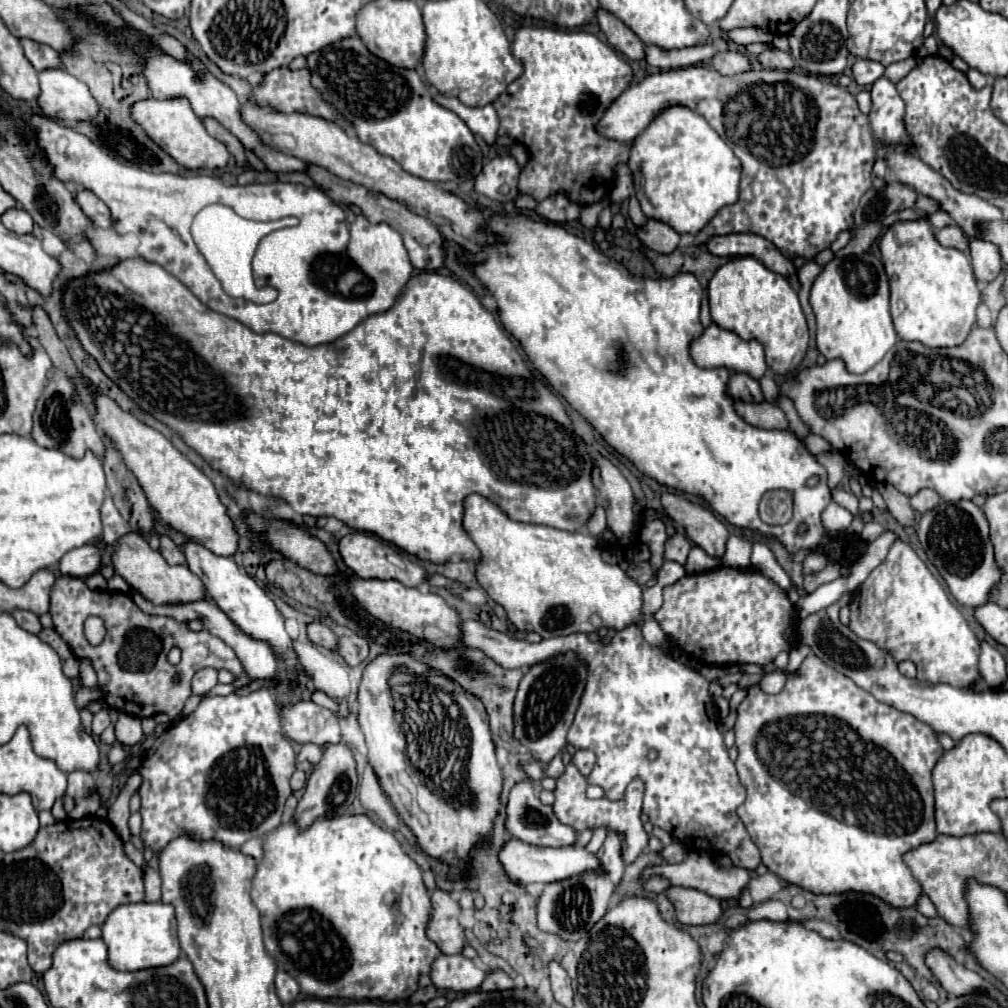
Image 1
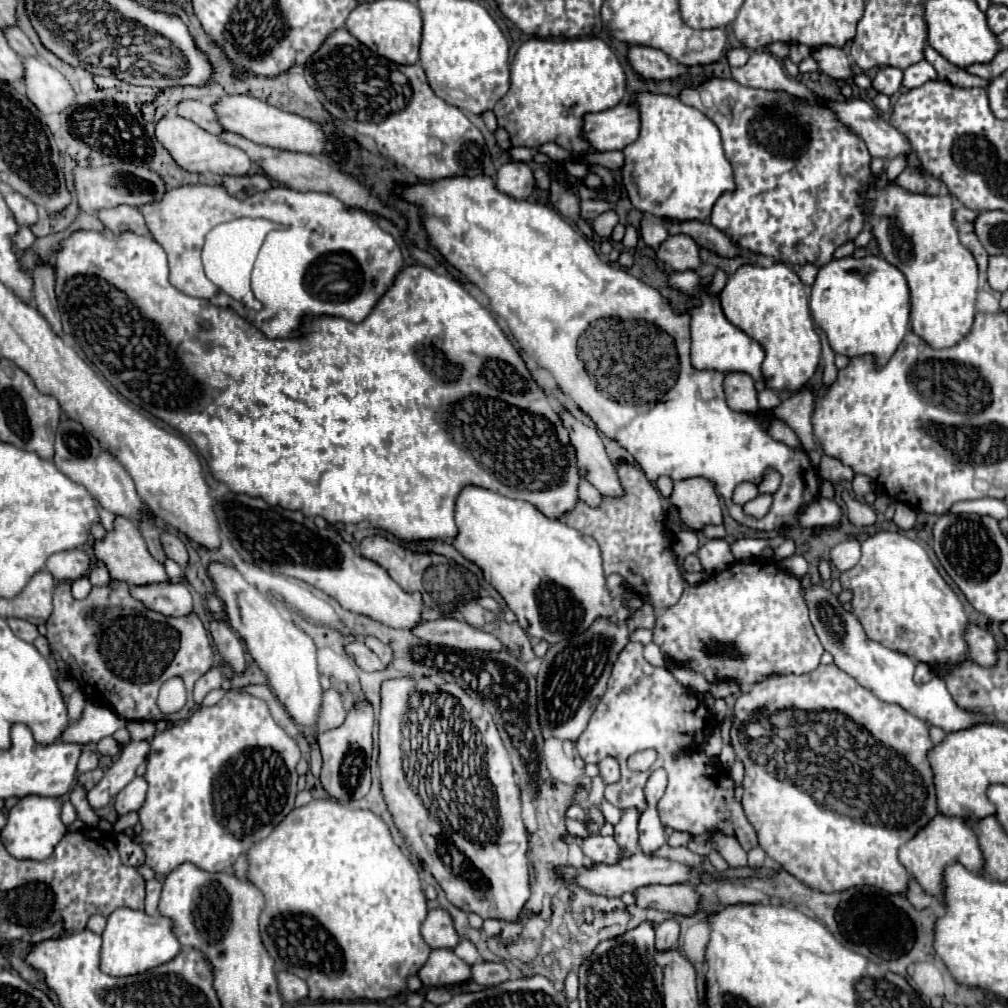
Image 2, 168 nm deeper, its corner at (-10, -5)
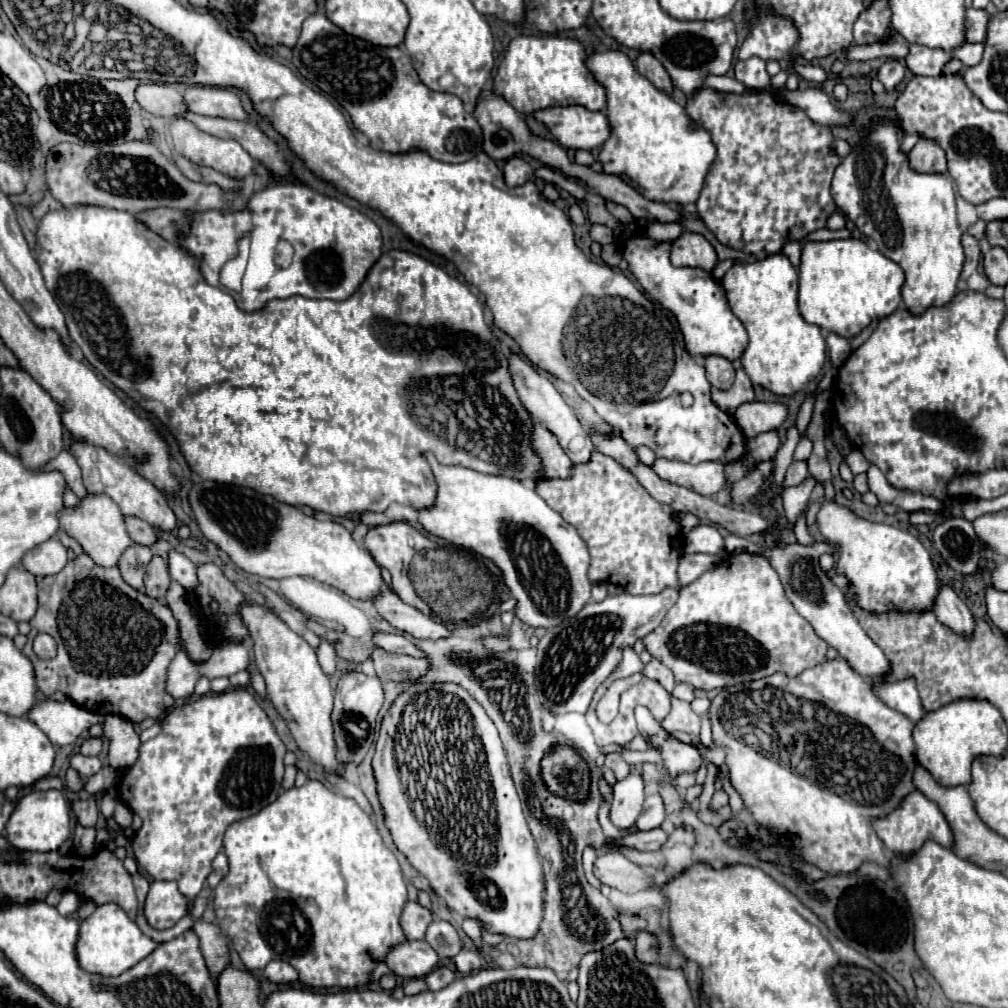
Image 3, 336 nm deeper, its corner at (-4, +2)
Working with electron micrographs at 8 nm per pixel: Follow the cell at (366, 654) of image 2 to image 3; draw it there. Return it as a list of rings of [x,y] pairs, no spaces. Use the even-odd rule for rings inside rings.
[[[376,649],[374,651],[374,667],[376,667],[376,675],[382,681],[418,681],[422,675],[428,673],[430,663],[424,659],[416,659],[410,655],[396,655],[396,653],[388,653],[384,649]]]

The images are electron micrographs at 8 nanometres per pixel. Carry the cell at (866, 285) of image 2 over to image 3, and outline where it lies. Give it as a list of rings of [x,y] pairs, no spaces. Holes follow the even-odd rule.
[[[832,239],[832,241],[808,241],[802,247],[800,259],[800,291],[798,303],[802,317],[826,331],[834,331],[842,337],[856,337],[874,319],[892,315],[900,301],[900,289],[904,273],[900,265],[884,257],[880,251],[870,249],[862,239]]]

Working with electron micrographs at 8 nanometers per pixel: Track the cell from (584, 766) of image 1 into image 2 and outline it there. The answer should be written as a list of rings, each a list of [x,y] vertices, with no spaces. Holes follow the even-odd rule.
[[[604,758],[598,762],[598,768],[600,768],[600,776],[604,778],[606,784],[612,784],[618,780],[620,776],[620,770],[618,770],[618,762],[614,758]]]

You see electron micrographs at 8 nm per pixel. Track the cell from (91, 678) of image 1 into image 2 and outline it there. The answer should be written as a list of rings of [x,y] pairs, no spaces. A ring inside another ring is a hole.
[[[88,702],[82,718],[78,722],[72,722],[70,728],[66,728],[66,736],[62,736],[62,740],[76,744],[90,744],[106,736],[112,736],[122,726],[126,726],[126,720],[122,720],[112,708]]]

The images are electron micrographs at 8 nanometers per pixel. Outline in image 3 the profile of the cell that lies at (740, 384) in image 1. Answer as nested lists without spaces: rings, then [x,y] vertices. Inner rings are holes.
[[[708,355],[704,359],[704,369],[706,369],[706,377],[708,377],[712,387],[728,389],[734,381],[734,367],[726,357]]]

